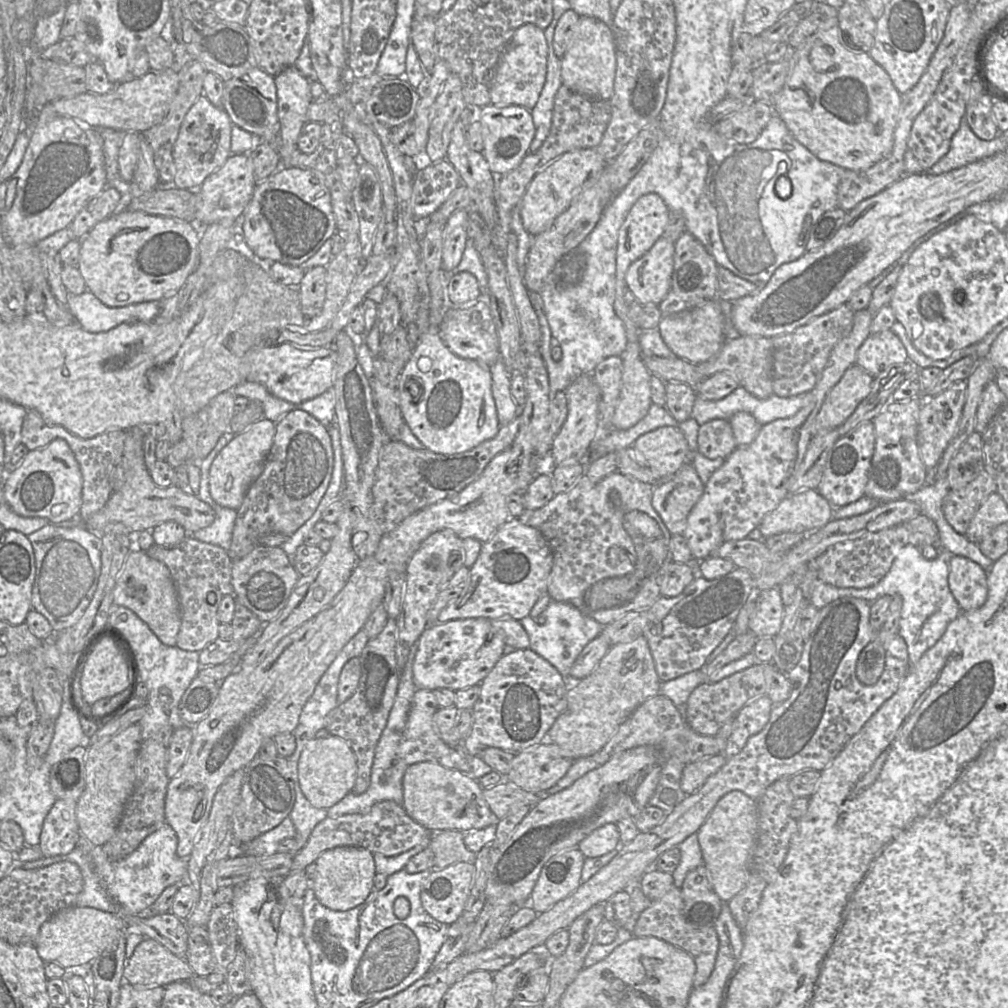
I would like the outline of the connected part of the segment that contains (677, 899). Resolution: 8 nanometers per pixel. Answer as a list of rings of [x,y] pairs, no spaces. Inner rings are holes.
[[[651,868],[639,879],[639,886],[645,896],[652,901],[652,904],[640,914],[633,935],[656,937],[689,953],[696,964],[693,986],[698,988],[704,985],[713,972],[719,949],[719,938],[715,925],[700,927],[687,922],[683,914],[681,888],[674,885],[672,874]]]

